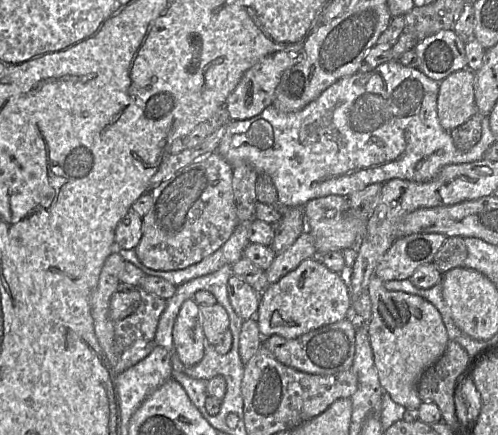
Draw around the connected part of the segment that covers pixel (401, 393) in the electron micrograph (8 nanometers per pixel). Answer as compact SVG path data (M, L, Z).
M376 276L369 283L368 294L372 316L367 333L380 385L395 403L406 409L418 409L423 402L417 389L419 380L442 356L449 341L442 317L427 300L401 291L388 291Z

